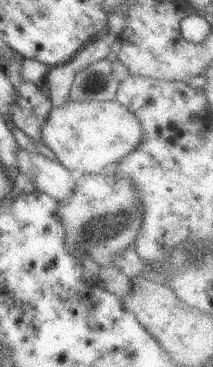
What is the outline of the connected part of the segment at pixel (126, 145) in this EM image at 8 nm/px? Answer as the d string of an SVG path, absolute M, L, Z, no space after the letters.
M116 100L69 102L52 108L41 127L41 143L52 149L56 161L77 175L108 171L111 163L119 162L140 144L143 136L141 121L129 107Z

